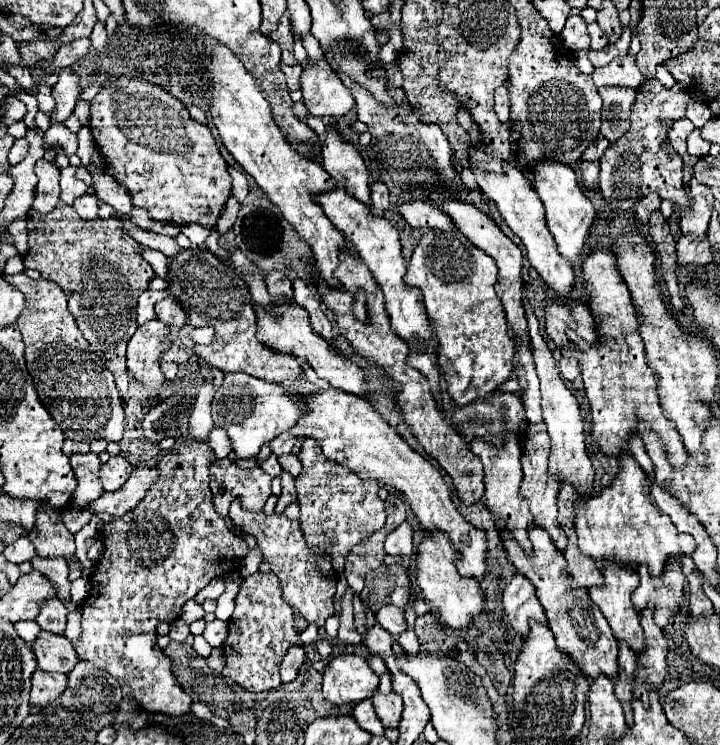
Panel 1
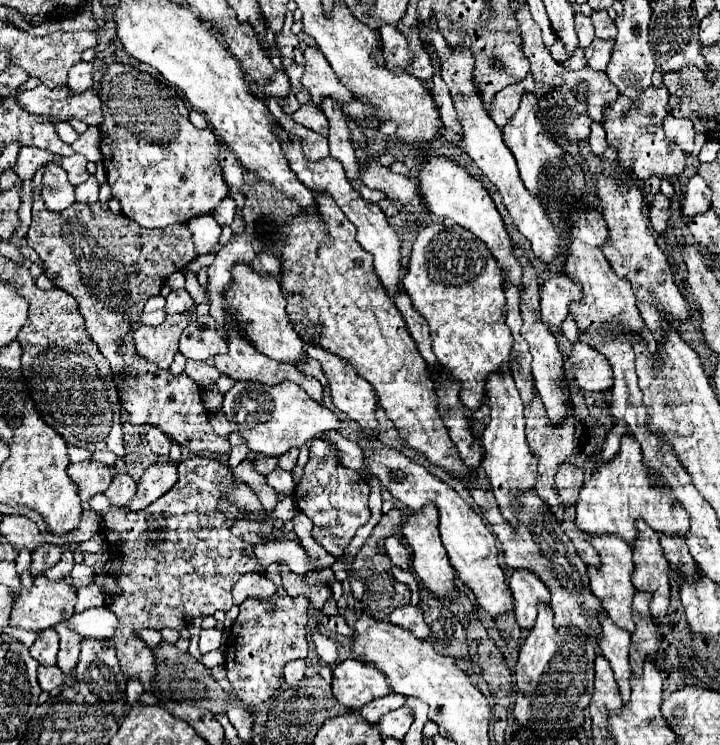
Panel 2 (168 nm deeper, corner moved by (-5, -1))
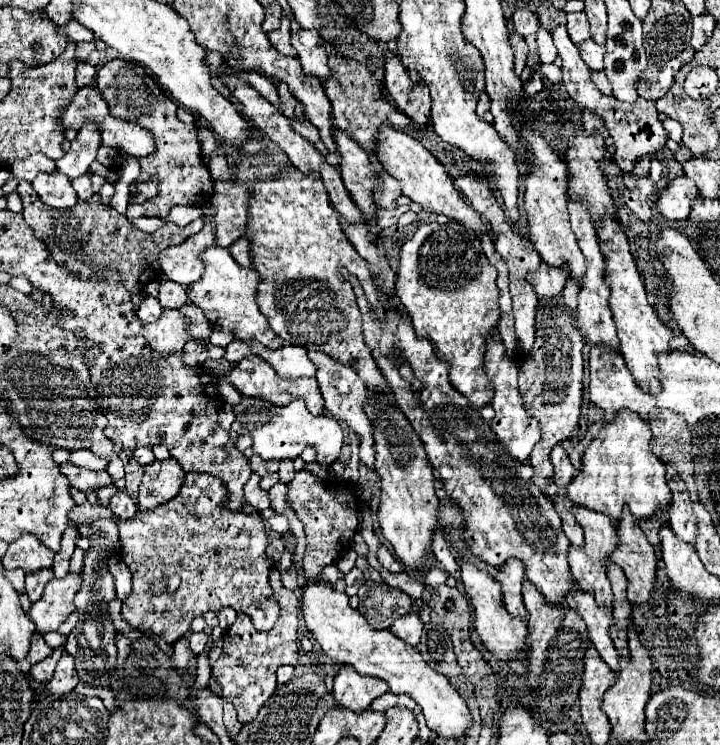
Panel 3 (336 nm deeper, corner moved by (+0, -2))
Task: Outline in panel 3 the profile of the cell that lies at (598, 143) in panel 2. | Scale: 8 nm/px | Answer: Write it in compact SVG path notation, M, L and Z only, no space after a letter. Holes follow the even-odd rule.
M584 109L582 112L582 122L587 133L593 133L593 131L603 131L603 122L600 117L597 117L597 115L588 109Z

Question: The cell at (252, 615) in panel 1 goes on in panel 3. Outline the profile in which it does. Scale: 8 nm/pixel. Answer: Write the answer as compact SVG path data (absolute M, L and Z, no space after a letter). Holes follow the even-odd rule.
M271 575L271 587L275 591L275 597L283 597L281 603L281 615L271 631L257 631L249 617L243 613L237 615L235 623L225 631L223 639L223 653L221 657L211 665L211 675L221 687L221 697L231 701L237 709L237 719L247 725L251 723L259 709L267 703L267 699L275 693L277 689L277 677L275 671L281 665L297 665L297 655L299 655L299 645L297 645L297 621L299 621L299 599L293 591L285 589L281 581Z

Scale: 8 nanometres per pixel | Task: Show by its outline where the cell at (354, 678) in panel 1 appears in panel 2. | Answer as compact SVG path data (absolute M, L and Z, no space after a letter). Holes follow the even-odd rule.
M344 660L334 668L332 694L346 708L360 710L364 704L390 694L386 676L362 660Z

